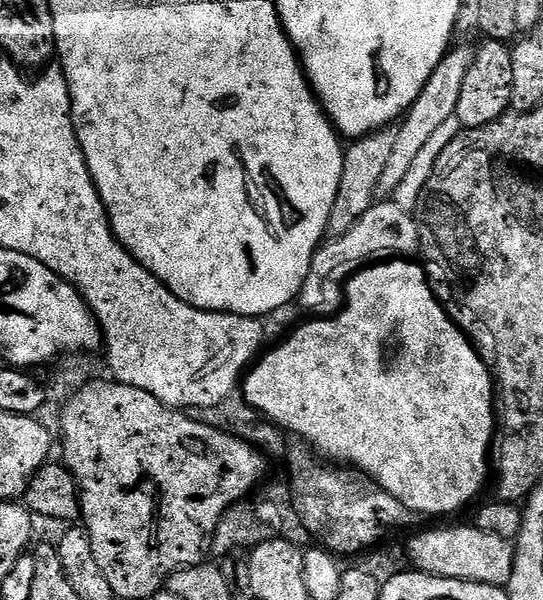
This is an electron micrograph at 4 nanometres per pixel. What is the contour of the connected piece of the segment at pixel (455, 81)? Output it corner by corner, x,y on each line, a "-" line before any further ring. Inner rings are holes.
452,47
444,56
437,70
429,78
425,90
413,102
413,106
407,109
398,125
397,143
393,145
393,150
389,154
389,162
385,165
385,170
381,173
381,182
377,182
375,195
379,198
394,197
397,186
405,179
405,173
412,168
414,160
417,159
417,153
433,138
433,133
440,128
444,122
449,122
449,118
455,114
457,98
461,94
461,82
465,82
465,74
471,65
472,49

